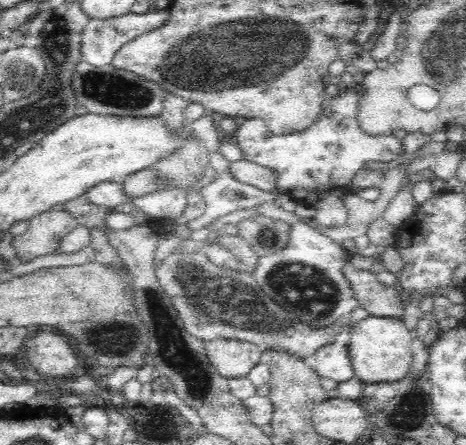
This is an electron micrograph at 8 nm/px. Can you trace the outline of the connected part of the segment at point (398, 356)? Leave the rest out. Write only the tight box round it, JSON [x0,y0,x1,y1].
[345,317,413,384]

